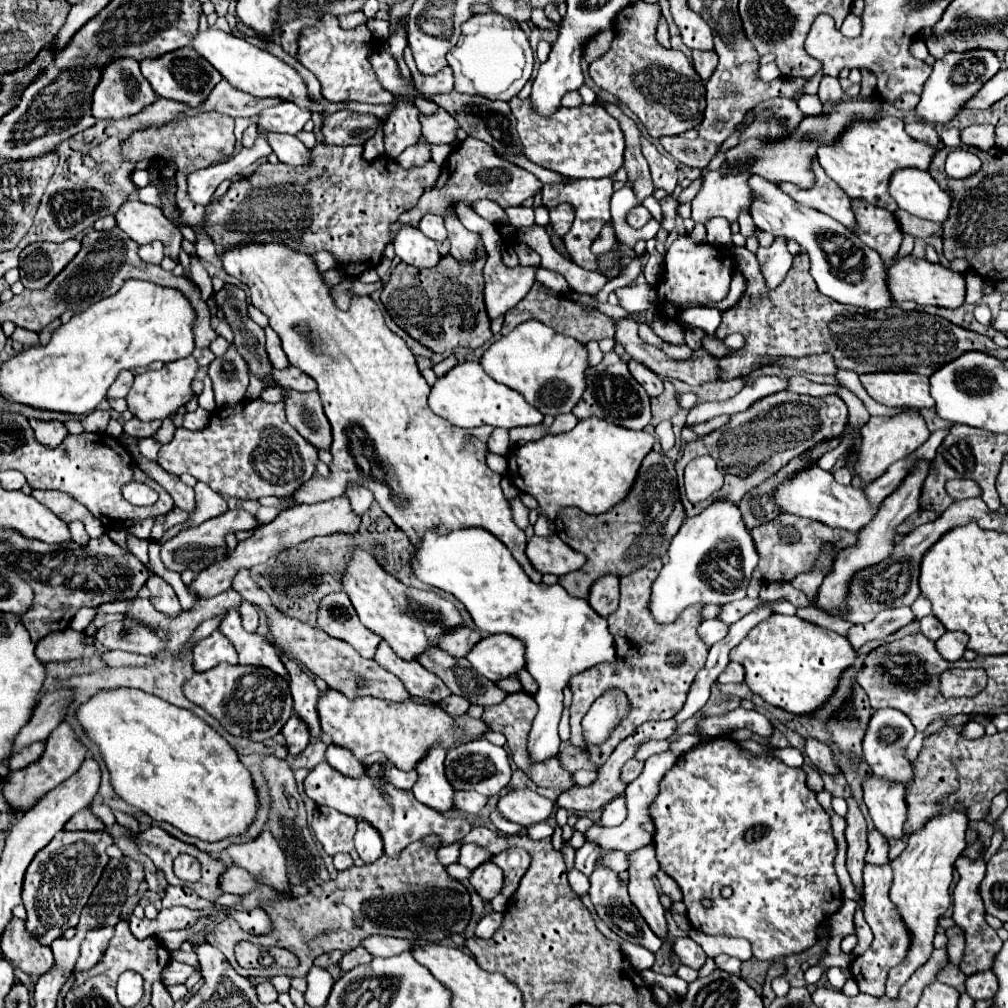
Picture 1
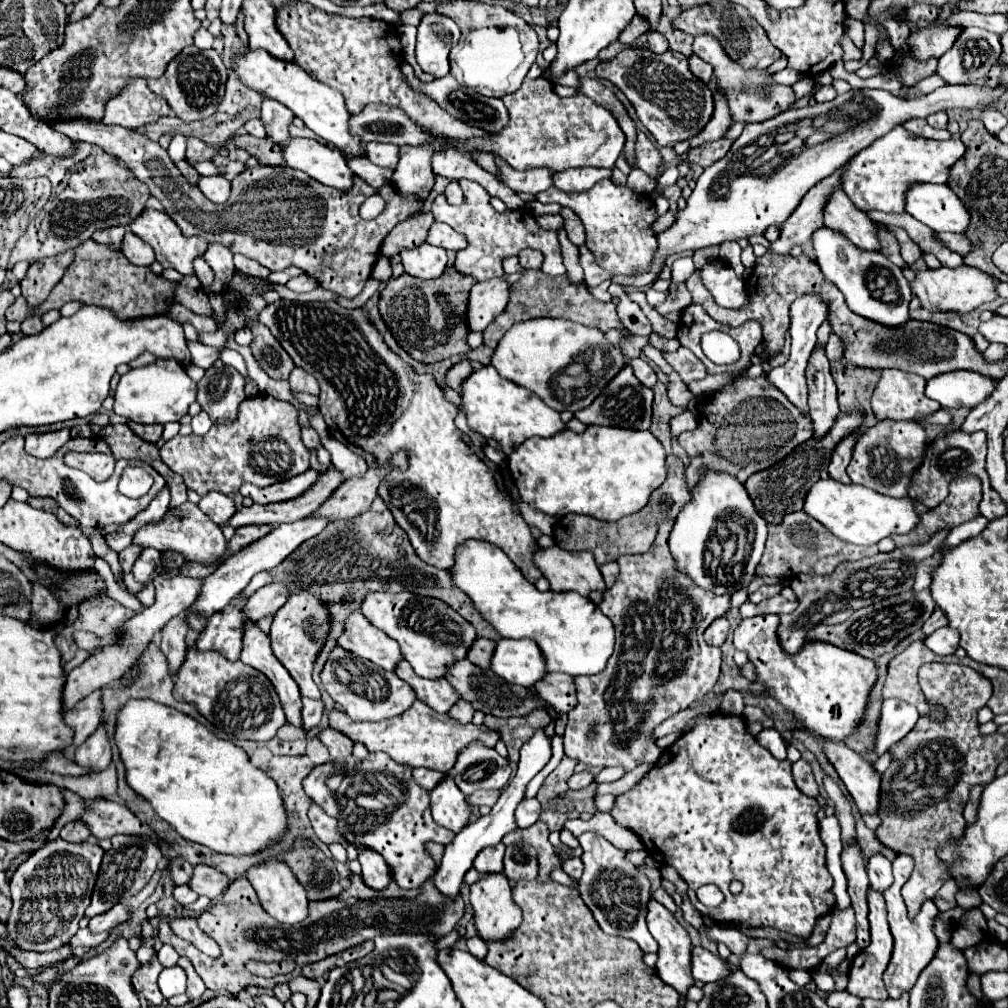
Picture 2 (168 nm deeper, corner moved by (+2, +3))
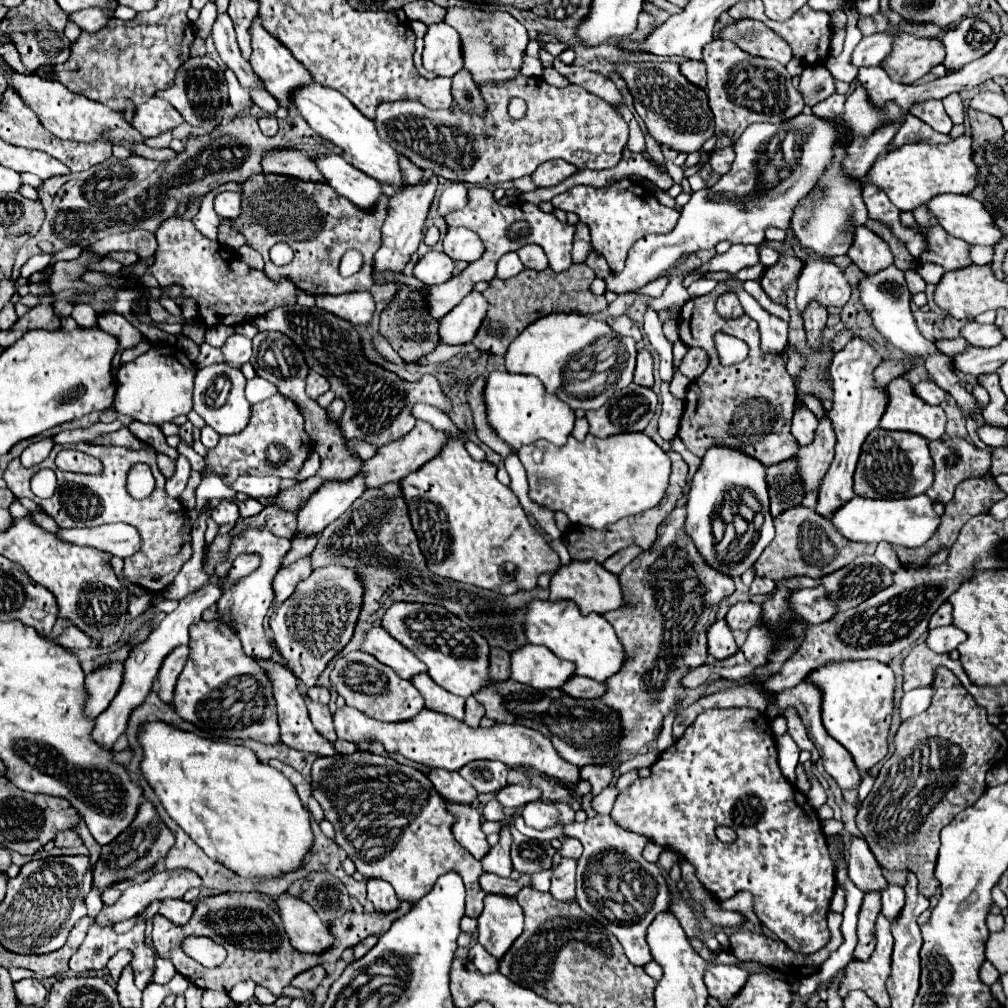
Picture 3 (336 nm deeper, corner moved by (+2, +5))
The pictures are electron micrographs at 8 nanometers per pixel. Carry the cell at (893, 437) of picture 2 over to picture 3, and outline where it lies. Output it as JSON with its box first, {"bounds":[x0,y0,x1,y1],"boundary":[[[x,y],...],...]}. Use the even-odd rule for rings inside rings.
{"bounds":[854,428,932,498],"boundary":[[[876,428],[868,434],[854,472],[854,492],[866,498],[910,498],[932,486],[932,458],[924,436]]]}

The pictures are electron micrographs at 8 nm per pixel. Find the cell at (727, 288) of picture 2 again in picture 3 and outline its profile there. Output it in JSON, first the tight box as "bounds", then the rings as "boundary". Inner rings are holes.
{"bounds":[718,276,788,354],"boundary":[[[736,276],[724,278],[718,284],[730,286],[730,292],[734,292],[744,308],[744,312],[754,318],[760,326],[760,346],[762,352],[772,354],[772,352],[784,352],[786,344],[788,344],[788,322],[784,322],[782,318],[766,312],[746,290],[742,280],[738,280]]]}

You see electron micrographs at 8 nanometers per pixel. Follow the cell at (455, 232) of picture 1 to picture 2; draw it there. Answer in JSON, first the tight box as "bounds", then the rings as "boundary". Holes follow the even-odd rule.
{"bounds":[432,180,566,282],"boundary":[[[460,180],[460,186],[464,190],[464,204],[460,206],[450,206],[446,202],[446,196],[438,196],[432,204],[432,214],[434,220],[444,222],[452,226],[456,232],[464,234],[468,238],[468,248],[460,250],[456,254],[454,268],[464,274],[472,276],[476,282],[484,282],[496,276],[502,276],[502,258],[506,256],[516,256],[522,248],[534,248],[544,254],[544,266],[542,270],[551,276],[562,276],[566,274],[566,268],[562,264],[562,252],[560,252],[560,242],[554,230],[544,230],[538,226],[536,216],[528,208],[518,208],[518,210],[506,210],[506,212],[496,212],[490,202],[488,202],[488,192],[470,180]]]}

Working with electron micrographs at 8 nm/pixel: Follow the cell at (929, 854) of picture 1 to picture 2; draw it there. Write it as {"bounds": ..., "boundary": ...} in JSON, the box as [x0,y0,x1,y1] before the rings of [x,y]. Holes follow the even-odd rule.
{"bounds":[884,854,938,998],"boundary":[[[898,854],[896,860],[892,862],[894,884],[884,892],[884,898],[886,898],[886,904],[888,904],[888,922],[890,922],[890,930],[892,930],[892,936],[894,936],[892,960],[890,960],[890,964],[888,964],[886,972],[884,972],[884,986],[886,986],[888,994],[890,994],[890,998],[900,998],[902,992],[910,992],[910,988],[918,980],[920,972],[928,966],[928,962],[932,960],[932,956],[936,954],[936,948],[938,948],[938,938],[936,938],[936,934],[932,930],[934,916],[938,914],[936,904],[932,900],[924,902],[920,914],[914,920],[910,920],[908,914],[906,914],[906,904],[904,904],[904,898],[902,898],[900,890],[908,882],[912,866],[914,866],[914,860],[910,856]]]}

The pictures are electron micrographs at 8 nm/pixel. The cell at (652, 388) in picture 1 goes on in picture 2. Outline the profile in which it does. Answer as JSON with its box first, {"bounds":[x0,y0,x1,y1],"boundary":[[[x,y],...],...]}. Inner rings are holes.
{"bounds":[630,358,656,388],"boundary":[[[634,358],[634,360],[630,360],[630,366],[632,366],[632,370],[634,370],[634,376],[636,376],[644,386],[652,388],[652,386],[656,384],[656,374],[654,374],[654,370],[650,368],[650,364],[648,364],[646,360]]]}

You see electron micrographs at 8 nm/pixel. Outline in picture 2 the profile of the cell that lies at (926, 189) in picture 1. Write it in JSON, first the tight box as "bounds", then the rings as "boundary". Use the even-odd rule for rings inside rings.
{"bounds":[906,184,970,234],"boundary":[[[912,184],[906,192],[906,212],[936,232],[964,234],[966,226],[970,226],[970,212],[946,184]]]}

